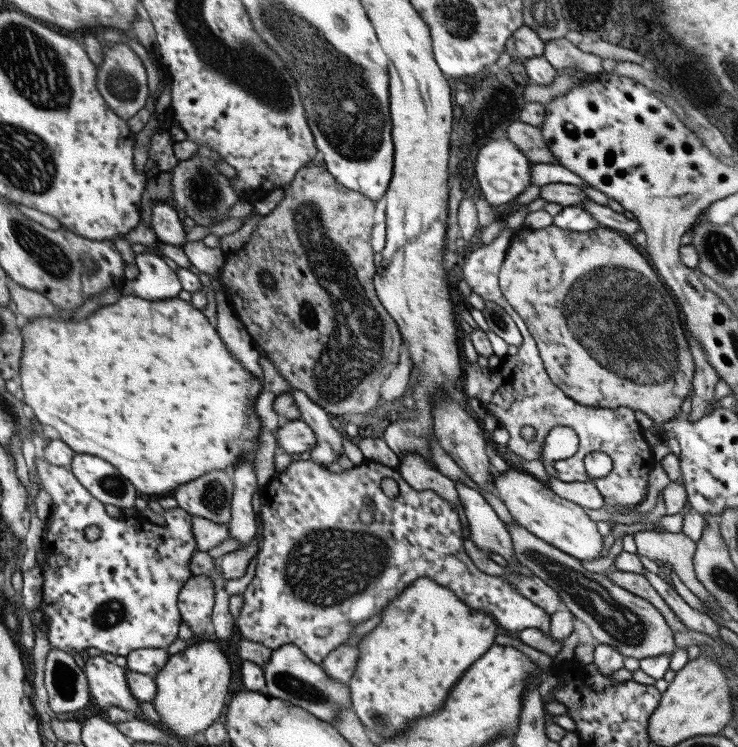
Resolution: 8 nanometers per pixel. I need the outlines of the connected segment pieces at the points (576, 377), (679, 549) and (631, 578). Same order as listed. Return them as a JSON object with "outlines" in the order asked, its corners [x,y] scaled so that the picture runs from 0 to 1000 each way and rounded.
{"outlines":[[[[749,300],[741,305],[733,305],[733,308],[720,308],[720,305],[695,308],[690,316],[690,332],[687,332],[684,348],[676,361],[676,386],[679,386],[684,404],[695,412],[698,420],[703,420],[709,426],[717,447],[725,452],[725,461],[728,461],[730,477],[736,482],[741,503],[776,538],[782,538],[787,544],[820,546],[820,549],[831,549],[839,544],[852,546],[852,549],[866,549],[866,552],[877,554],[879,562],[885,562],[885,576],[893,581],[896,581],[898,570],[923,552],[920,541],[939,522],[936,509],[939,509],[939,498],[942,498],[939,477],[934,471],[931,450],[928,450],[925,431],[923,431],[923,418],[917,415],[915,399],[901,386],[901,380],[896,378],[890,364],[882,361],[882,356],[874,351],[874,345],[858,332],[858,324],[852,319],[844,321],[844,316],[836,316],[836,311],[822,308],[822,305],[806,305],[798,311],[771,311],[771,308],[760,308]]],[[[871,710],[860,712],[860,731],[863,731],[863,744],[879,747],[893,755],[909,755],[912,766],[920,771],[920,776],[939,793],[947,803],[958,803],[963,811],[966,798],[955,790],[955,784],[944,776],[942,760],[939,760],[939,742],[944,734],[944,726],[939,726],[928,715],[907,715],[901,710]]],[[[822,766],[820,771],[822,771],[833,784],[839,784],[839,787],[844,787],[844,790],[850,790],[850,793],[866,798],[866,801],[871,801],[874,806],[882,806],[882,809],[896,819],[896,825],[901,827],[904,838],[907,838],[912,846],[923,846],[923,843],[928,841],[928,838],[917,830],[917,825],[904,814],[904,809],[893,801],[893,795],[882,787],[882,782],[879,782],[879,776],[877,776],[874,771],[869,771],[869,768],[855,768],[855,766]]]]}

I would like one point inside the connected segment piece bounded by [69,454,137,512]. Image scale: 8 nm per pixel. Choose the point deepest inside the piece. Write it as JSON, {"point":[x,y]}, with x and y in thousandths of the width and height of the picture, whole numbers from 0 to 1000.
{"point":[137,641]}

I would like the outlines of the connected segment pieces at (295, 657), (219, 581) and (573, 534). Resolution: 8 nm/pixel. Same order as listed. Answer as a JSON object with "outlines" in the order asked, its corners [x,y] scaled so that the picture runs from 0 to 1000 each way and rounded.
{"outlines":[[[[381,865],[367,876],[367,886],[356,897],[359,905],[359,921],[356,926],[364,934],[383,937],[386,942],[394,942],[400,948],[408,948],[427,961],[443,967],[443,969],[457,969],[462,967],[462,956],[470,950],[478,950],[476,945],[476,924],[467,913],[457,913],[454,908],[446,908],[440,902],[440,894],[435,889],[419,886],[416,878],[408,876],[405,867],[400,865]]],[[[267,739],[262,742],[262,747],[256,747],[256,768],[270,771],[270,768],[286,768],[289,779],[291,779],[291,811],[289,811],[289,825],[286,825],[286,835],[289,835],[289,849],[297,859],[310,862],[318,851],[318,830],[310,825],[308,817],[308,795],[302,793],[302,779],[305,774],[297,771],[289,760],[291,750],[286,750],[278,739]]],[[[692,627],[684,635],[676,635],[668,640],[671,653],[673,653],[673,664],[676,669],[687,677],[687,683],[692,685],[695,696],[714,707],[722,718],[733,720],[736,726],[757,734],[760,739],[771,742],[774,747],[782,747],[785,752],[795,750],[812,750],[817,747],[817,718],[812,718],[809,712],[809,699],[798,696],[798,691],[787,683],[785,675],[755,664],[749,656],[744,656],[736,645],[730,645],[728,640]]]]}

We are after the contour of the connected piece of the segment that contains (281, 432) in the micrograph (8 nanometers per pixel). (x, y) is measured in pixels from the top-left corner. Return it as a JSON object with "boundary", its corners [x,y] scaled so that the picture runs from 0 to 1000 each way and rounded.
{"boundary":[[[408,560],[375,573],[373,586],[375,586],[375,597],[383,600],[389,608],[416,610],[416,605],[421,605],[430,597],[427,578]]]}

